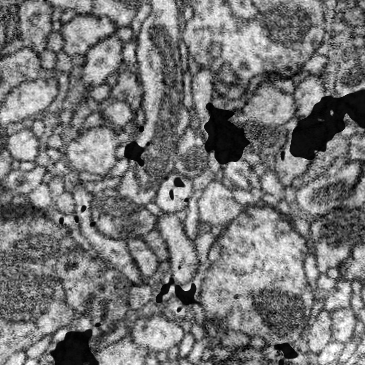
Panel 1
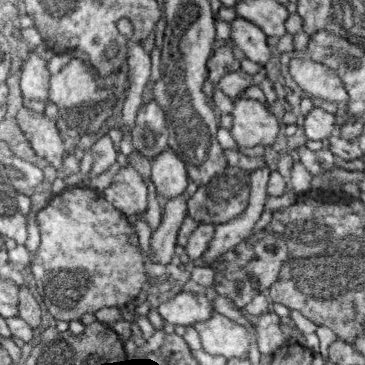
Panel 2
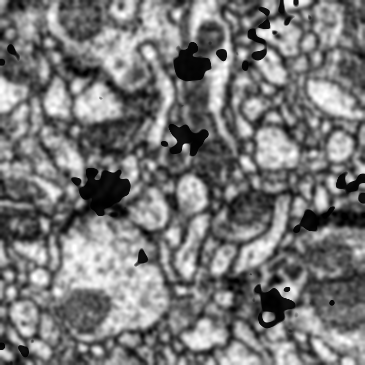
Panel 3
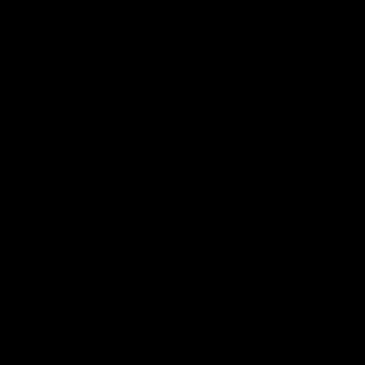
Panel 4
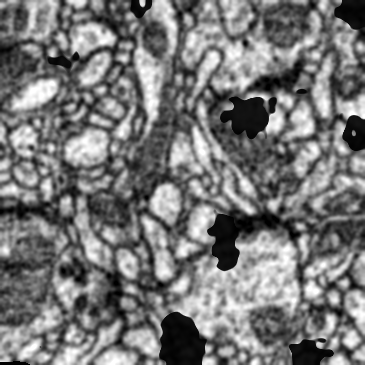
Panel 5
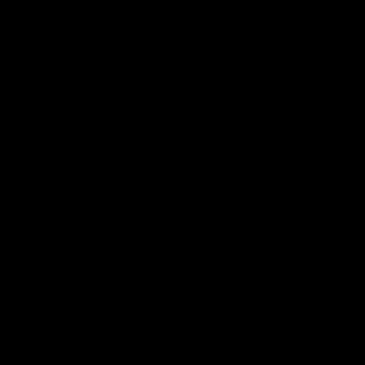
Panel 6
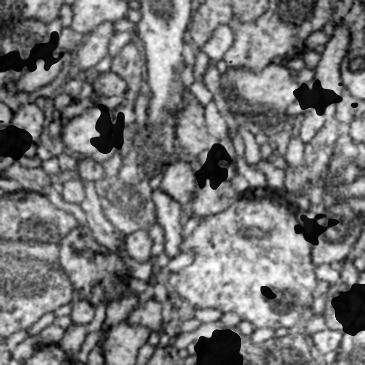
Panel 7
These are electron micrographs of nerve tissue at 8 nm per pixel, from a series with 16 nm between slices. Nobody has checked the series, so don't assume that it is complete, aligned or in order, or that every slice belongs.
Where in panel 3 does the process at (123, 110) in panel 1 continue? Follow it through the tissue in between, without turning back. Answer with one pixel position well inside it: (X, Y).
(255, 106)

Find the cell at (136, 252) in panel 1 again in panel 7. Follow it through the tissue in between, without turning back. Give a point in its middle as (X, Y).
(137, 245)

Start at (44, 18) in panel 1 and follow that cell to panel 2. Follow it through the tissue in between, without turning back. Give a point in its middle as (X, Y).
(346, 11)

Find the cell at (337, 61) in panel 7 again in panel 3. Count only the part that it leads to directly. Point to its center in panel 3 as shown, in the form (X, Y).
(45, 71)

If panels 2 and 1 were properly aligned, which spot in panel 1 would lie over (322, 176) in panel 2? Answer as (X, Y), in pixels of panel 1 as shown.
(19, 194)

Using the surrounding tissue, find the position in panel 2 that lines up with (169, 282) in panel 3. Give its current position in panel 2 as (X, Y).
(148, 261)

